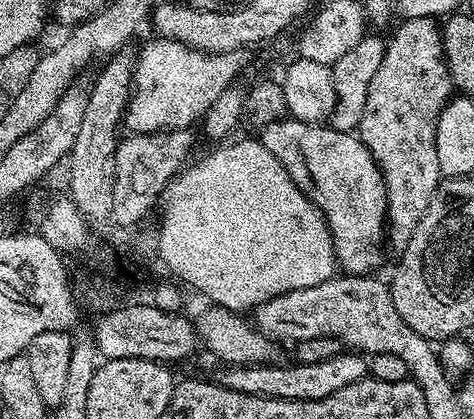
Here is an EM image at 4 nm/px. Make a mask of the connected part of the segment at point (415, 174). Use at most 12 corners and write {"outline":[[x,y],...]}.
{"outline":[[406,18],[357,129],[402,254],[441,181],[443,34]]}

